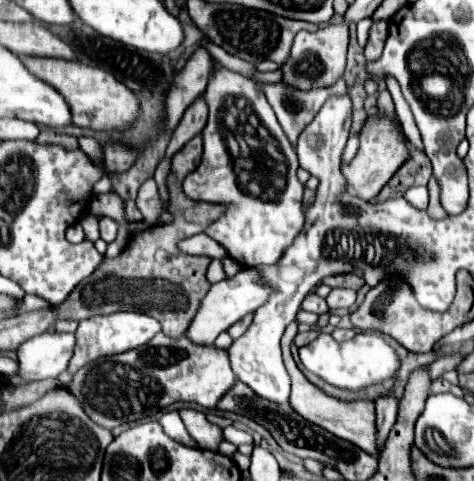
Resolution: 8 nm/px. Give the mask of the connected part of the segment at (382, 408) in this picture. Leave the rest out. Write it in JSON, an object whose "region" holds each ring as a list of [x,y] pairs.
{"region":[[[382,394],[376,400],[376,416],[378,416],[378,448],[382,450],[390,428],[396,422],[398,412],[398,398],[394,394]]]}

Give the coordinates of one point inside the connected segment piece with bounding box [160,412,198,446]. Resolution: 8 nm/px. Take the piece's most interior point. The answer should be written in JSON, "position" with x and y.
{"position":[176,430]}

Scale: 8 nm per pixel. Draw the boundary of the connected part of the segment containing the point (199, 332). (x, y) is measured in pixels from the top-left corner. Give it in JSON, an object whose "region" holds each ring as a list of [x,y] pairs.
{"region":[[[250,268],[238,272],[232,278],[216,282],[208,290],[208,294],[202,298],[198,312],[192,318],[184,336],[194,344],[204,344],[204,346],[214,344],[214,340],[220,332],[226,332],[234,322],[242,320],[248,312],[254,312],[258,306],[262,306],[266,302],[268,294],[270,294],[270,290],[266,286],[258,284],[258,274],[256,274],[256,270],[250,270]]]}

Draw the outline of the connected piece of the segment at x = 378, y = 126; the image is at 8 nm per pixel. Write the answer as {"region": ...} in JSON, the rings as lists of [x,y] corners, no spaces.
{"region":[[[388,90],[380,92],[378,110],[380,114],[370,116],[360,132],[360,148],[356,156],[348,164],[342,164],[342,174],[348,180],[348,192],[362,200],[374,200],[378,192],[388,184],[388,180],[410,160],[410,150],[406,146],[404,134],[394,122],[396,112],[394,112],[394,102]]]}

